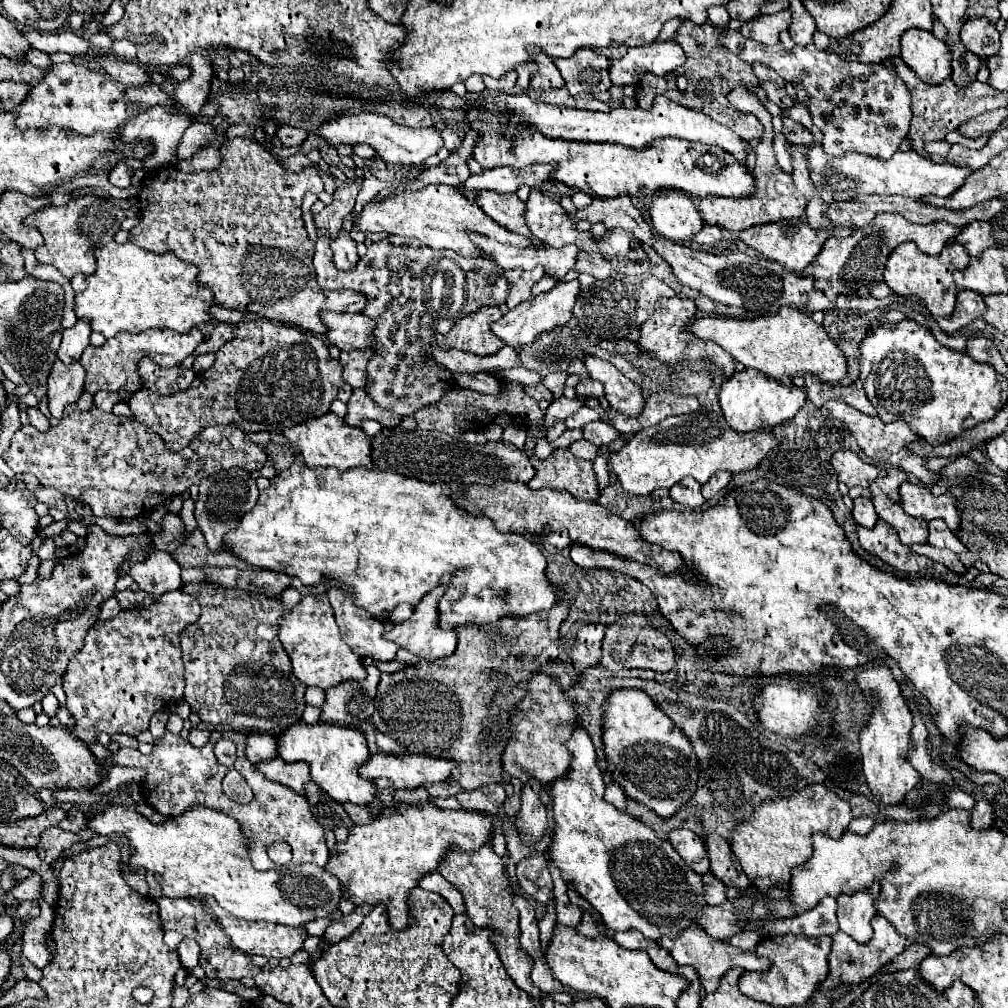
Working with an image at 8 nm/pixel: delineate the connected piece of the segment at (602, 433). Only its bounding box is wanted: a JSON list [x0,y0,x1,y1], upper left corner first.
[583,422,623,448]

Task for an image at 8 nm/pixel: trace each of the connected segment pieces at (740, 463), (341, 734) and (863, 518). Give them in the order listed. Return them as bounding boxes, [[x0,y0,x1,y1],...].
[[611,408,779,494],[277,722,375,804],[853,498,877,528]]

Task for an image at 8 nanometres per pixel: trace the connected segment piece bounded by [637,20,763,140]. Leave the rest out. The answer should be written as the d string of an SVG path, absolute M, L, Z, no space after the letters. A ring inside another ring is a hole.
M683 22L681 28L675 32L675 40L681 44L687 60L689 60L689 94L681 92L675 88L673 80L667 82L665 78L659 80L651 74L645 74L639 82L639 92L637 92L637 104L641 108L649 108L653 104L653 98L657 94L665 94L667 98L693 108L693 110L701 110L703 114L707 114L709 118L717 120L719 124L731 128L733 132L737 132L741 138L745 140L753 140L753 138L763 138L763 124L757 120L755 114L743 114L737 112L731 102L727 100L727 94L731 92L731 88L739 86L739 84L759 84L751 66L745 66L745 62L741 62L735 54L729 54L727 50L721 50L721 46L717 46L717 34L721 34L721 28L711 26L711 24L693 24L693 22ZM673 84L673 88L671 88Z

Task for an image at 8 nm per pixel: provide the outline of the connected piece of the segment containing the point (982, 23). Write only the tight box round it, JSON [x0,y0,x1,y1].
[959,18,999,58]

